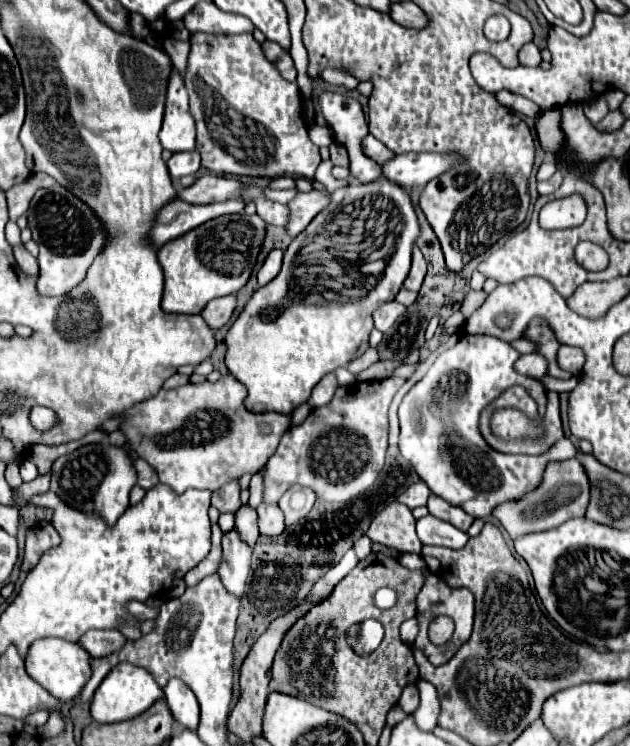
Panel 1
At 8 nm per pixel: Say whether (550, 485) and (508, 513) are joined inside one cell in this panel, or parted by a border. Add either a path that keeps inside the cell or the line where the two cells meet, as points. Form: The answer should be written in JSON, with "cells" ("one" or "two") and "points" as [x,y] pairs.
{"cells":"one","points":[[529,503]]}

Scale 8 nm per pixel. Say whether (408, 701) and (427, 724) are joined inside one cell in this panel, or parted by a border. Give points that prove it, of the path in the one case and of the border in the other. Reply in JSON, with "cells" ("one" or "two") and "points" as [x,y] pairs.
{"cells":"two","points":[[411,715],[413,714],[413,712],[415,712],[415,710],[417,710],[420,704],[420,694],[416,683]]}

